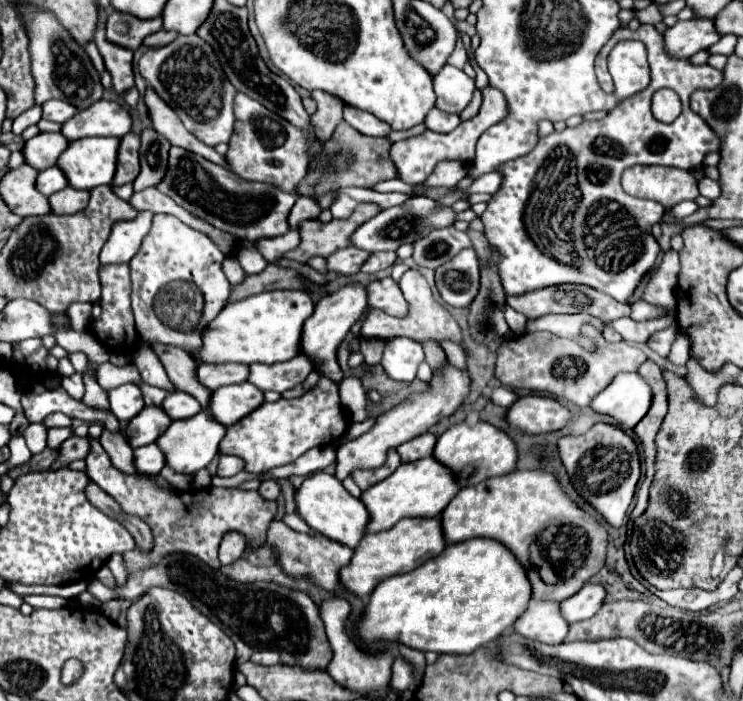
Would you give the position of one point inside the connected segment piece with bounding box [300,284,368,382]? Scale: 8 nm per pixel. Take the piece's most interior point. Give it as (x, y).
(334, 315)

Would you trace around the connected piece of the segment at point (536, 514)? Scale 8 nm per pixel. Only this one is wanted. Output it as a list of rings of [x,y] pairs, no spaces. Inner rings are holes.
[[[514,470],[506,476],[488,478],[482,484],[462,488],[450,504],[444,508],[442,516],[442,532],[446,542],[456,544],[470,538],[490,538],[500,540],[522,564],[526,570],[526,576],[532,584],[532,598],[536,600],[556,600],[562,602],[570,596],[574,596],[582,586],[584,580],[590,580],[594,574],[600,572],[606,558],[606,528],[598,524],[594,516],[578,508],[562,490],[556,476],[544,470]],[[550,524],[554,526],[566,526],[570,524],[570,550],[572,550],[572,576],[560,576],[556,584],[542,582],[536,564],[530,560],[530,544],[534,538],[538,538]],[[582,528],[582,544],[578,530]]]

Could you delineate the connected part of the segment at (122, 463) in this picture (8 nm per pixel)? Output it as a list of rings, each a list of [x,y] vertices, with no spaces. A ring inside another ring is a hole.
[[[104,428],[102,436],[100,436],[100,444],[108,452],[108,456],[116,468],[120,468],[122,472],[128,472],[128,474],[136,474],[134,462],[132,462],[132,448],[128,446],[122,430],[110,432]]]

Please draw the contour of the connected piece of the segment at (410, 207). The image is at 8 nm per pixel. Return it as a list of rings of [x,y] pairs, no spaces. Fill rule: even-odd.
[[[412,196],[402,204],[402,214],[396,218],[390,218],[390,208],[376,214],[372,220],[364,222],[354,234],[352,234],[352,246],[368,250],[368,252],[380,252],[380,250],[396,250],[400,244],[412,244],[420,238],[420,232],[424,228],[436,230],[446,228],[456,222],[456,212],[452,206],[440,206],[436,200],[426,196]]]

